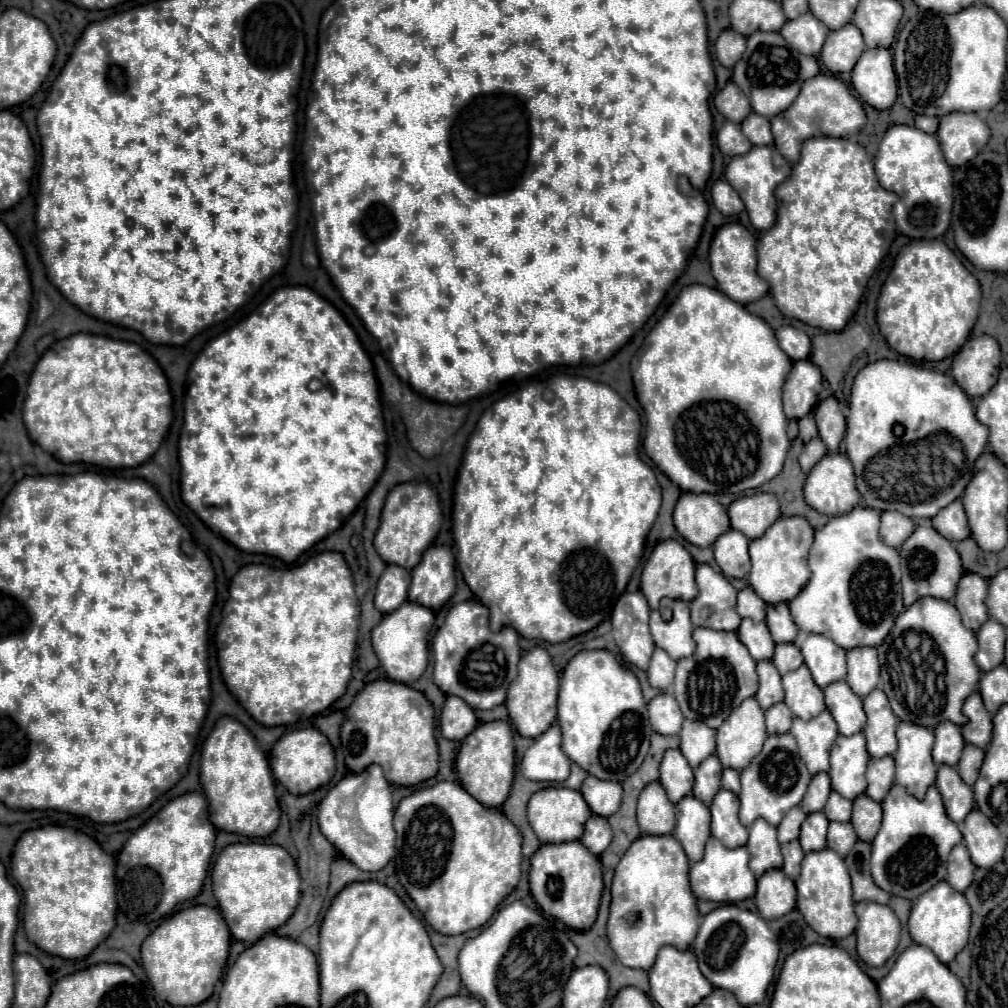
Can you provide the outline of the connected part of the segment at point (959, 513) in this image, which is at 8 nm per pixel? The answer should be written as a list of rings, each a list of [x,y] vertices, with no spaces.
[[[954,500],[954,504],[950,504],[950,508],[942,508],[942,512],[938,512],[938,516],[934,516],[934,520],[930,520],[930,524],[952,542],[960,542],[970,536],[962,500]]]

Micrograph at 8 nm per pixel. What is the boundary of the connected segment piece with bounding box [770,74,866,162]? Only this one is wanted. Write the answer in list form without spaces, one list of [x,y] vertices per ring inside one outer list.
[[[818,74],[806,80],[794,104],[786,112],[774,116],[770,122],[772,122],[772,134],[778,152],[782,152],[782,156],[788,162],[796,162],[800,158],[802,142],[812,136],[844,138],[850,134],[858,134],[860,128],[866,124],[866,112],[862,102],[852,94],[852,90],[840,78]]]

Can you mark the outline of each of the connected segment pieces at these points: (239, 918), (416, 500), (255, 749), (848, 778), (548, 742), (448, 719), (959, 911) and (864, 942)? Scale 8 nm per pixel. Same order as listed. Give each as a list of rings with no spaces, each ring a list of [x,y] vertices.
[[[230,844],[218,854],[212,868],[212,890],[232,936],[254,944],[294,914],[300,900],[300,876],[294,858],[282,846]]]
[[[424,482],[398,484],[390,490],[386,498],[382,518],[380,518],[380,528],[374,538],[374,546],[384,562],[398,564],[402,568],[412,570],[420,562],[424,550],[434,542],[440,524],[442,524],[440,502],[436,492],[428,484]]]
[[[220,718],[210,732],[208,740],[204,742],[202,748],[202,758],[200,758],[200,782],[206,790],[206,798],[210,804],[210,820],[218,830],[224,832],[234,832],[242,836],[252,836],[252,838],[264,838],[270,836],[280,822],[280,806],[276,800],[276,784],[270,772],[270,764],[266,760],[266,754],[260,750],[256,738],[250,734],[250,730],[240,724],[234,718]]]
[[[862,732],[854,736],[838,736],[830,752],[830,778],[832,790],[856,800],[866,792],[866,764],[870,754],[866,752],[866,738]]]
[[[554,722],[534,744],[526,750],[520,761],[520,772],[536,782],[564,782],[570,774],[570,760],[562,752],[562,734]]]
[[[448,696],[446,704],[442,708],[440,716],[440,728],[442,736],[448,740],[464,740],[474,728],[478,720],[474,716],[474,710],[458,696]]]
[[[948,882],[936,884],[934,888],[930,888],[930,892],[924,892],[922,896],[918,896],[918,900],[912,900],[908,930],[916,944],[930,948],[944,964],[952,962],[954,956],[968,944],[970,906],[964,894],[954,890]]]
[[[858,902],[858,956],[868,966],[882,966],[900,942],[900,920],[886,904]]]

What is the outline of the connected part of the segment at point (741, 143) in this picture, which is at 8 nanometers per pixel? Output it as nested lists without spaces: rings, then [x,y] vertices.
[[[734,122],[722,124],[722,128],[718,130],[718,136],[716,136],[716,142],[724,156],[740,156],[752,148],[750,140],[746,140],[746,136],[742,136],[740,124],[734,124]]]

